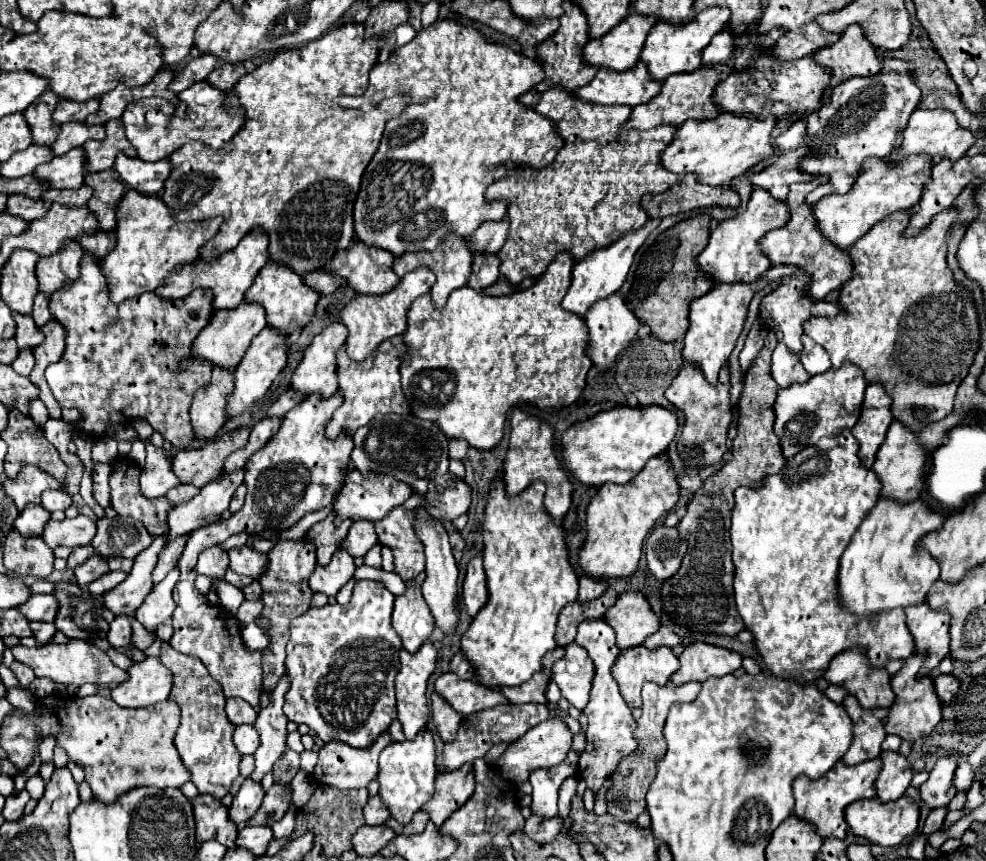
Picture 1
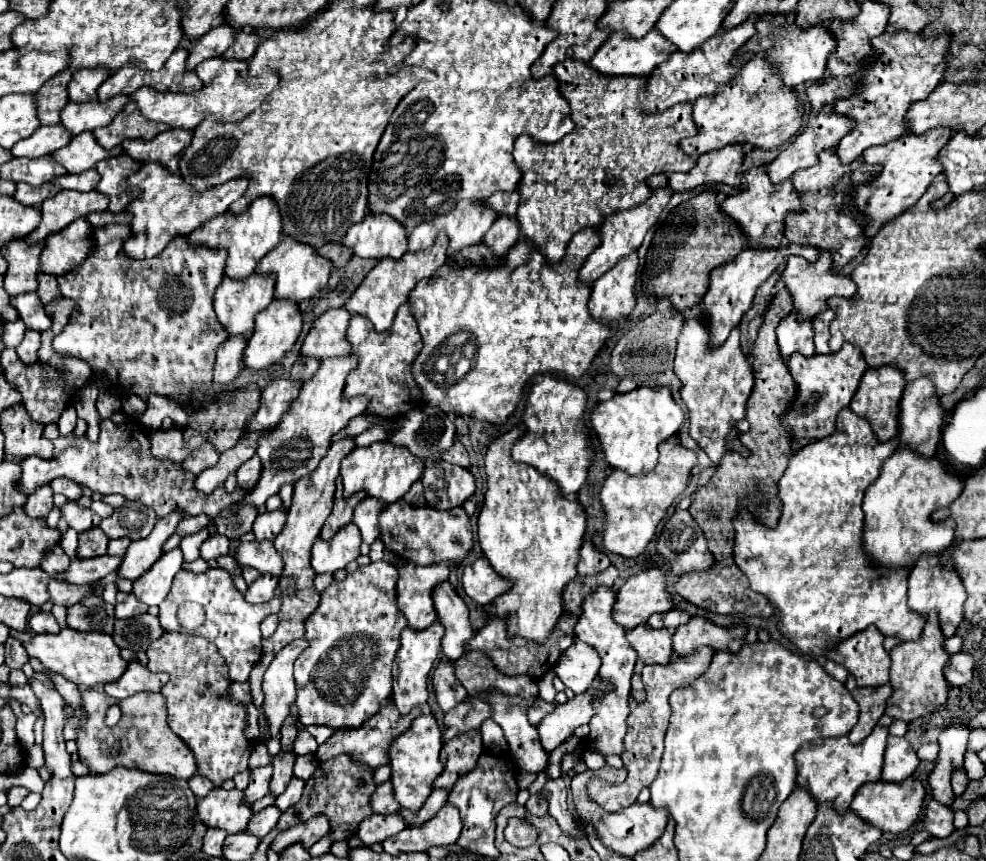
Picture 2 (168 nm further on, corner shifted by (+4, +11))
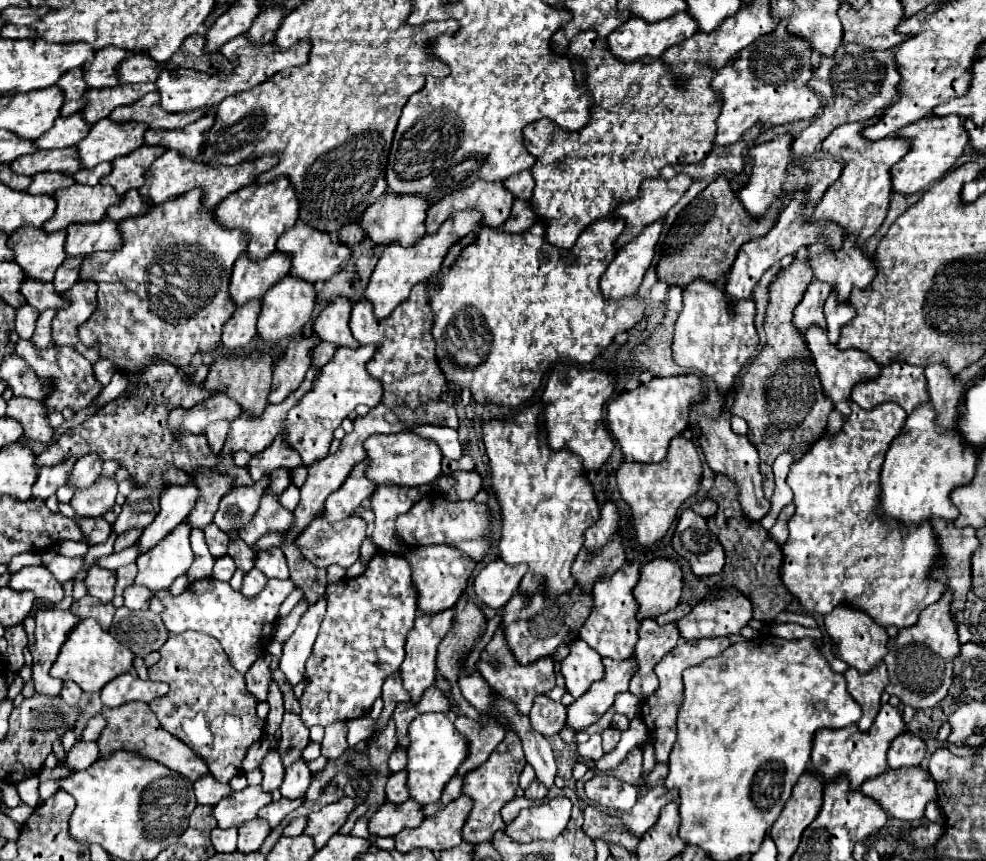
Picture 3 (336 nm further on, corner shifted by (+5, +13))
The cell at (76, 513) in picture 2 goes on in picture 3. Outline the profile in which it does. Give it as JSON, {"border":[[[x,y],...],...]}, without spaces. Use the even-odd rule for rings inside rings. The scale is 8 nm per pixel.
{"border":[[[115,476],[99,478],[99,480],[95,480],[95,484],[91,484],[91,488],[77,490],[71,500],[71,506],[77,512],[77,520],[79,518],[97,518],[112,510],[116,503],[116,496],[117,480],[115,480]]]}

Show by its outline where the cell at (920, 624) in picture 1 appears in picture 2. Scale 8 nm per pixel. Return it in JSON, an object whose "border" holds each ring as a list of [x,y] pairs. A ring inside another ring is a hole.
{"border":[[[938,554],[920,558],[920,562],[916,562],[916,566],[910,570],[910,574],[908,574],[908,606],[920,616],[928,616],[928,612],[936,610],[944,638],[950,638],[956,632],[958,624],[962,622],[964,600],[966,600],[966,590],[960,582],[958,574],[952,570],[950,564],[946,568],[940,568]]]}

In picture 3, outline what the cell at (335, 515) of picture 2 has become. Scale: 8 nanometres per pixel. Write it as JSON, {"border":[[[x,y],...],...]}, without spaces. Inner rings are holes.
{"border":[[[363,460],[361,464],[357,464],[351,470],[351,474],[341,484],[341,488],[327,498],[325,518],[329,522],[337,522],[337,520],[347,518],[357,506],[361,506],[361,502],[365,498],[369,498],[375,492],[377,484],[371,484],[371,480],[367,480],[367,476],[363,476],[365,468],[367,468],[367,462]]]}

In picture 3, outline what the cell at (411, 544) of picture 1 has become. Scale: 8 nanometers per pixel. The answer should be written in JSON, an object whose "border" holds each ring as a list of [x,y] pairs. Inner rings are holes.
{"border":[[[429,494],[421,498],[407,514],[395,520],[397,536],[409,546],[429,546],[429,544],[451,544],[473,560],[483,560],[491,548],[489,542],[489,508],[477,502],[451,502],[439,494]]]}

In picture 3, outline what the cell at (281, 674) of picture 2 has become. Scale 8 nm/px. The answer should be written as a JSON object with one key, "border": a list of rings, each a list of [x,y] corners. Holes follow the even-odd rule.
{"border":[[[323,596],[313,606],[309,606],[309,610],[299,620],[297,630],[283,644],[283,656],[281,656],[279,668],[293,686],[299,684],[305,674],[305,662],[311,656],[311,648],[317,638],[319,624],[325,616],[325,608],[327,608],[327,598]]]}

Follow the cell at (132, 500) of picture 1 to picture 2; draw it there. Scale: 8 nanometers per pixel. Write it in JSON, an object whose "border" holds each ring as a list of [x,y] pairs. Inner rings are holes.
{"border":[[[100,420],[100,428],[102,432],[98,442],[90,442],[86,436],[74,438],[74,446],[62,452],[62,464],[56,458],[52,460],[44,460],[38,456],[24,458],[20,462],[22,474],[16,480],[16,490],[22,490],[24,494],[32,494],[38,486],[44,486],[54,478],[62,476],[78,484],[84,484],[90,490],[96,490],[100,494],[118,492],[126,500],[134,500],[152,508],[156,512],[156,518],[164,518],[172,512],[180,512],[182,518],[206,514],[210,520],[214,520],[224,508],[228,508],[230,504],[234,504],[244,496],[242,490],[236,490],[234,494],[226,494],[224,488],[218,488],[210,496],[198,494],[194,490],[194,474],[184,472],[180,464],[160,462],[150,454],[150,438],[138,426],[136,420],[130,420],[124,426],[116,426],[112,420]]]}

